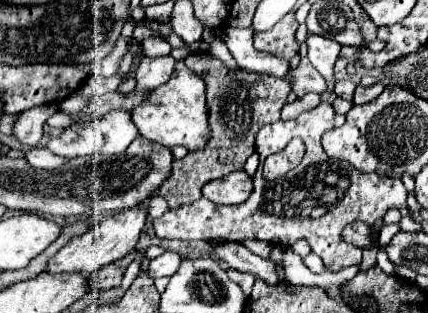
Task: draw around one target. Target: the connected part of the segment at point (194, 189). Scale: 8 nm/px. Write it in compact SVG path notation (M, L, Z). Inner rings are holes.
M191 52L183 62L191 72L205 80L211 136L205 150L193 150L187 152L183 160L173 160L173 174L159 190L169 208L179 208L187 202L199 200L203 184L227 176L233 170L241 170L247 158L253 154L255 134L265 124L279 120L279 112L287 100L287 94L291 92L291 86L285 78L273 78L271 74L251 74L247 70L229 70L209 52Z

